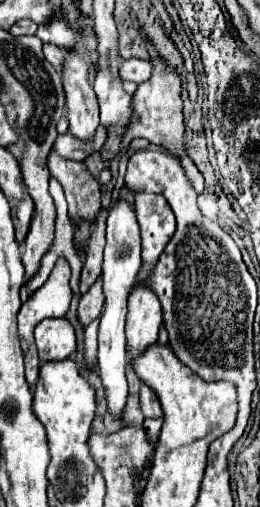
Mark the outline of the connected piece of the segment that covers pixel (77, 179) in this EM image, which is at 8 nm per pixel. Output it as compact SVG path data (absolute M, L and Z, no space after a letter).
M51 152L47 166L65 190L73 228L77 228L79 222L93 224L101 210L101 192L99 182L93 180L93 176L85 170L85 164L65 160Z

